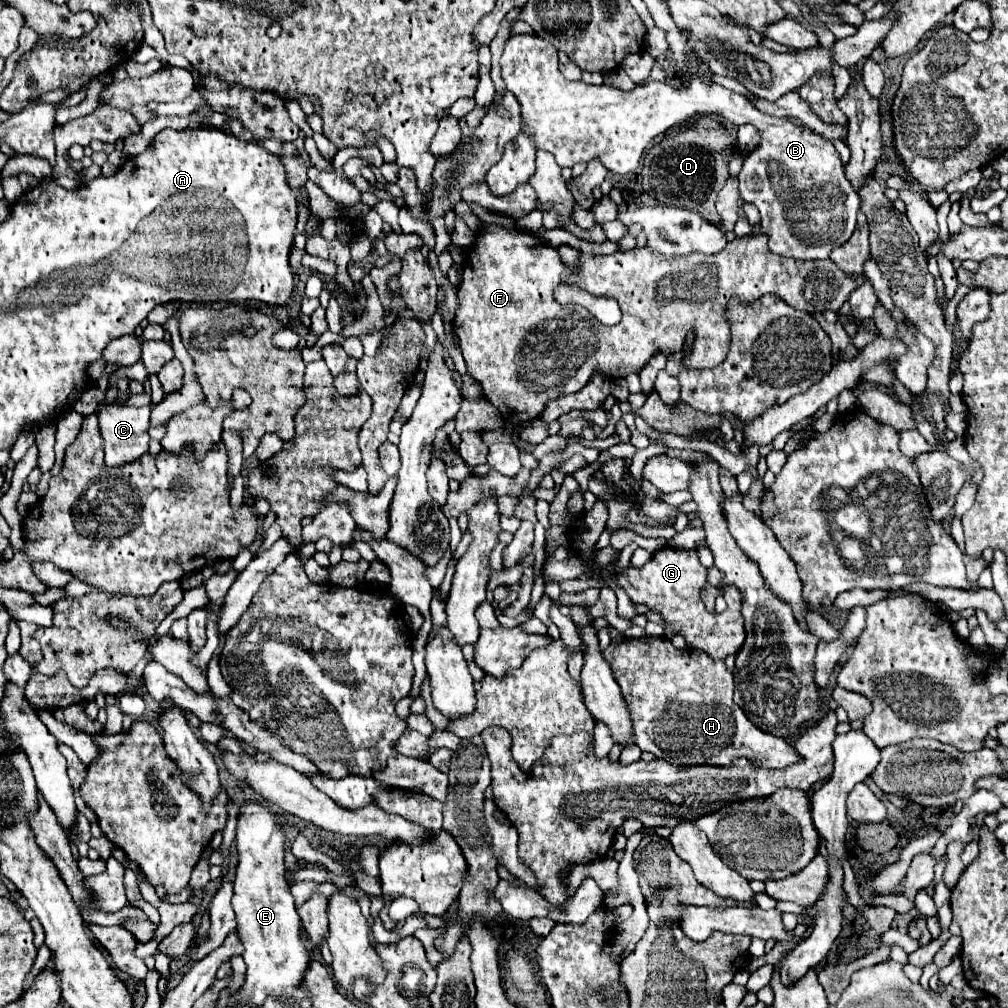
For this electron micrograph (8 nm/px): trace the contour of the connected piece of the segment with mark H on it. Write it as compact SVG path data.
M641 637L641 639L623 639L617 645L607 647L607 663L613 669L615 681L621 687L623 701L627 705L635 745L641 751L651 751L657 759L665 759L675 765L727 765L735 757L747 757L763 765L765 769L785 769L801 757L795 749L781 737L763 733L757 729L743 709L733 701L733 673L725 667L725 661L715 661L699 649L677 649L665 637Z

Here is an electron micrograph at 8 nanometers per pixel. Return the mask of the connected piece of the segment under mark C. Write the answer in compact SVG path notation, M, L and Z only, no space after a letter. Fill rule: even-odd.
M109 403L109 405L101 405L101 409L97 411L97 419L99 419L99 433L103 437L103 451L105 451L105 463L109 467L121 467L125 463L131 463L135 459L139 459L143 453L149 451L149 413L151 407L127 407L121 403Z

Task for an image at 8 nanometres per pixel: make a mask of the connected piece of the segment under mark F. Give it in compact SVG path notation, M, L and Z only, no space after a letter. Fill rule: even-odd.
M483 223L479 235L477 235L477 241L475 245L471 247L469 259L465 261L463 265L463 273L461 273L461 285L457 287L457 313L455 313L455 319L453 319L453 327L455 327L455 333L459 337L459 343L461 343L461 349L463 349L463 357L465 357L465 363L467 363L467 373L481 385L483 389L483 397L493 403L499 413L503 417L515 417L521 413L521 419L515 417L517 423L523 423L523 421L533 421L537 419L545 405L559 397L559 395L569 395L569 393L577 393L585 387L585 383L591 379L591 375L595 373L601 373L605 377L627 377L629 373L641 373L641 369L651 361L651 357L655 357L657 353L661 355L673 355L673 353L679 353L681 351L681 345L685 341L685 335L687 335L687 329L692 330L696 334L696 339L693 343L691 355L683 357L683 363L690 369L703 369L713 368L719 363L723 363L723 359L727 357L727 349L729 349L729 341L731 341L731 329L727 325L727 319L723 317L723 309L727 307L727 301L731 297L739 297L743 303L749 303L749 301L755 301L759 297L763 297L765 293L773 293L777 295L779 299L783 299L789 307L793 309L799 309L799 311L807 311L807 313L813 313L813 311L839 311L841 305L849 299L849 295L865 281L865 275L847 275L843 273L831 259L823 259L823 261L795 261L795 259L789 259L789 257L779 257L775 253L771 253L767 249L767 239L763 235L747 235L747 237L741 237L741 239L735 239L731 243L727 243L727 247L715 255L705 255L705 253L689 253L689 255L677 255L677 257L663 257L659 255L657 251L651 251L647 247L639 249L631 249L631 251L615 251L613 255L589 255L589 253L579 253L579 267L577 269L569 269L559 253L551 247L545 247L545 245L537 245L535 243L535 235L529 235L529 233L523 233L523 231L509 231L501 225L495 225L495 223ZM559 283L575 283L579 287L593 287L593 295L609 295L611 299L615 299L623 311L623 319L619 325L615 327L607 327L603 323L599 323L585 307L581 305L561 305L553 299L553 289L555 285Z

